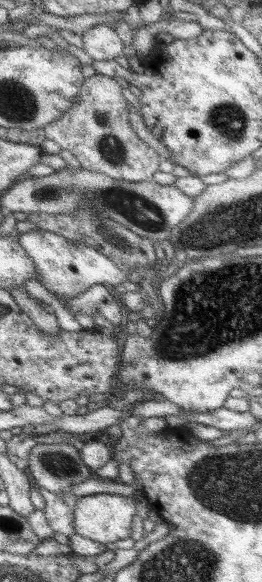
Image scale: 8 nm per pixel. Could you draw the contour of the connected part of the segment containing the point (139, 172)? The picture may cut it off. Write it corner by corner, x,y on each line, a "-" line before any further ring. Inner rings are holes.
96,73
84,80
79,102
43,130
46,138
53,140
61,151
70,151
77,158
81,169
106,174
118,181
149,181
158,171
162,159
131,128
128,105
122,87
114,78

